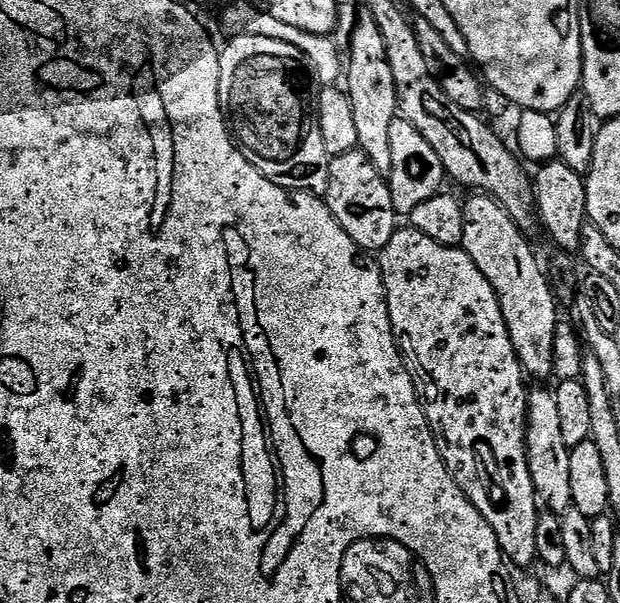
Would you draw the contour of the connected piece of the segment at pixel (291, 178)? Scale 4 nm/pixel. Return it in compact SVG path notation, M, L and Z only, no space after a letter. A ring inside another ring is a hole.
M239 37L236 43L222 48L219 56L221 69L220 96L229 116L233 135L242 150L253 157L263 176L286 191L307 191L311 195L326 196L333 156L325 147L325 138L319 120L319 93L321 86L300 49L269 37Z

